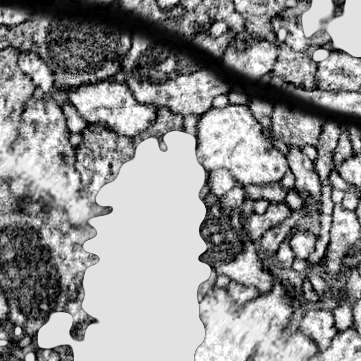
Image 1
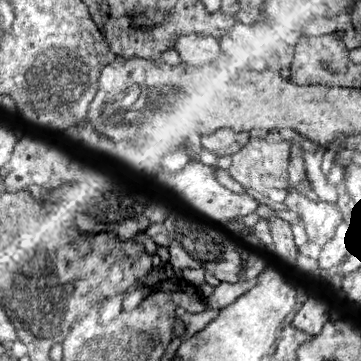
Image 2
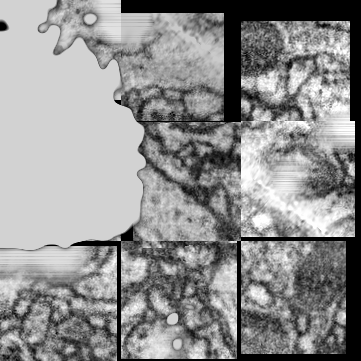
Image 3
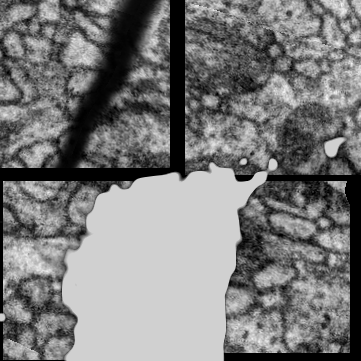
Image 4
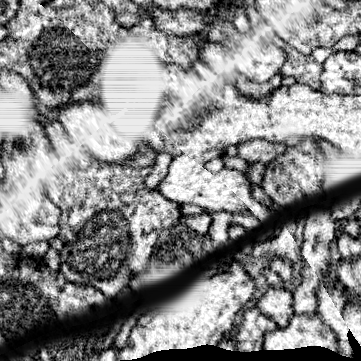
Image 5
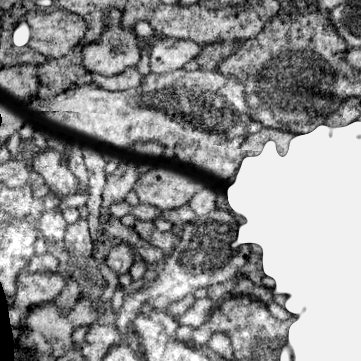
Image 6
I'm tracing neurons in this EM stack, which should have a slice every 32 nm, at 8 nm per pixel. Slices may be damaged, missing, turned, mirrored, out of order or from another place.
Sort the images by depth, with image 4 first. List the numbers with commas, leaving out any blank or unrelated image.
4, 6, 1, 5, 2, 3

